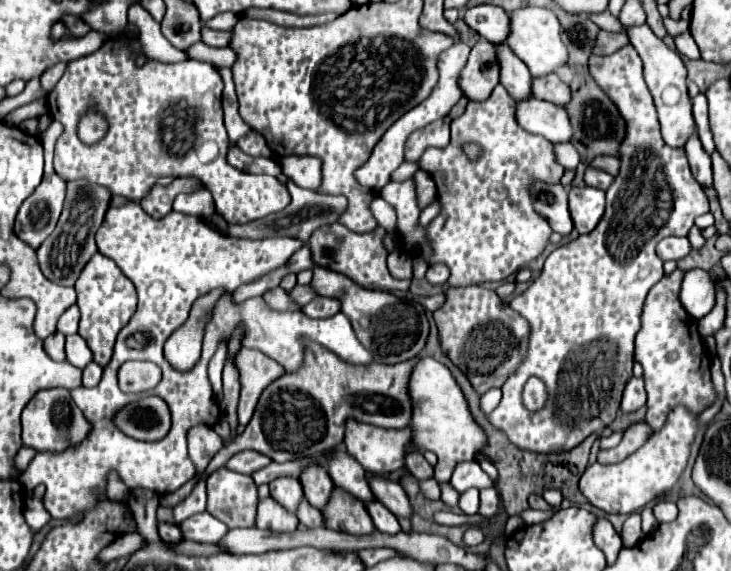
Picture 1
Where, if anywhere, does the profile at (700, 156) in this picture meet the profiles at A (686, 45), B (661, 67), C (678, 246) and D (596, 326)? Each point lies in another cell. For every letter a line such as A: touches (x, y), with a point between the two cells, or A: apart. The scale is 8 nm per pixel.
A: apart
B: touches (688, 139)
C: apart
D: touches (691, 170)

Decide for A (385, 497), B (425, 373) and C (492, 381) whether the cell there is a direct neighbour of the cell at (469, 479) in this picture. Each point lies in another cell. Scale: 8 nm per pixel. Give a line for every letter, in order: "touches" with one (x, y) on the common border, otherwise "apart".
A: apart
B: touches (457, 465)
C: apart

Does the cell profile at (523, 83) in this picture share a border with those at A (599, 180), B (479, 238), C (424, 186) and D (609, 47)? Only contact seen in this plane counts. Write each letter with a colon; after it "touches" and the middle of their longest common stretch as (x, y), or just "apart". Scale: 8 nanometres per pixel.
A: apart
B: touches (507, 91)
C: apart
D: apart

